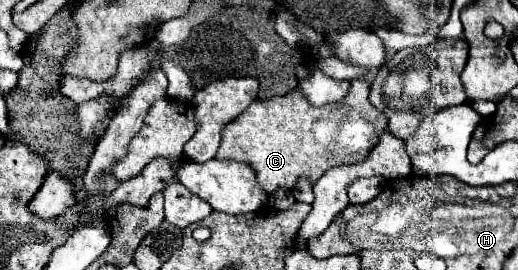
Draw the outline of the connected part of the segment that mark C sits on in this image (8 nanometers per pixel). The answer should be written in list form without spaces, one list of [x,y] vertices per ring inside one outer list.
[[[365,77],[351,79],[349,93],[341,101],[335,101],[335,103],[329,103],[323,107],[313,107],[299,89],[293,89],[291,93],[287,93],[283,97],[257,99],[249,105],[249,109],[245,113],[241,113],[235,121],[231,121],[223,129],[221,147],[215,155],[215,159],[221,159],[221,161],[231,159],[231,161],[247,163],[255,171],[255,179],[257,179],[259,187],[267,195],[275,195],[277,189],[293,191],[295,183],[301,177],[315,183],[331,167],[361,163],[369,157],[371,149],[377,145],[379,135],[383,131],[387,131],[387,117],[377,107],[371,105],[369,89],[371,89],[371,85],[365,81]]]

